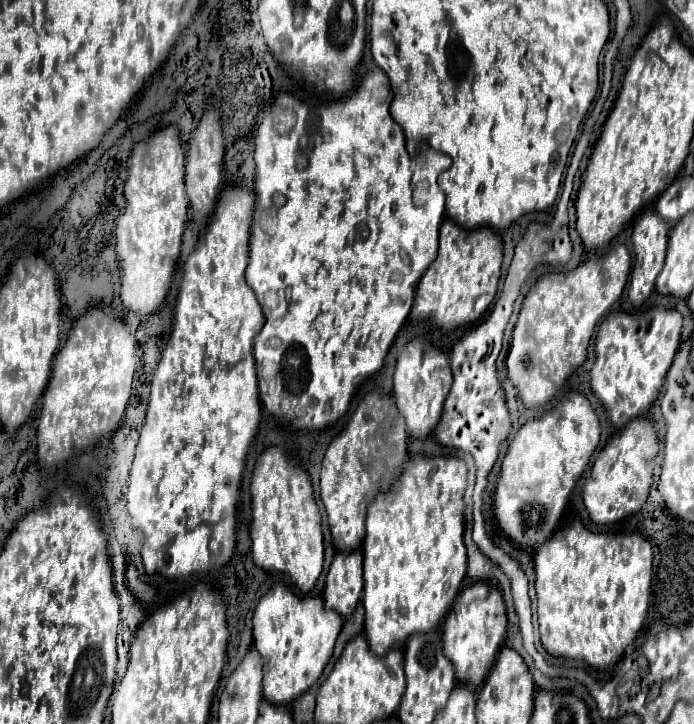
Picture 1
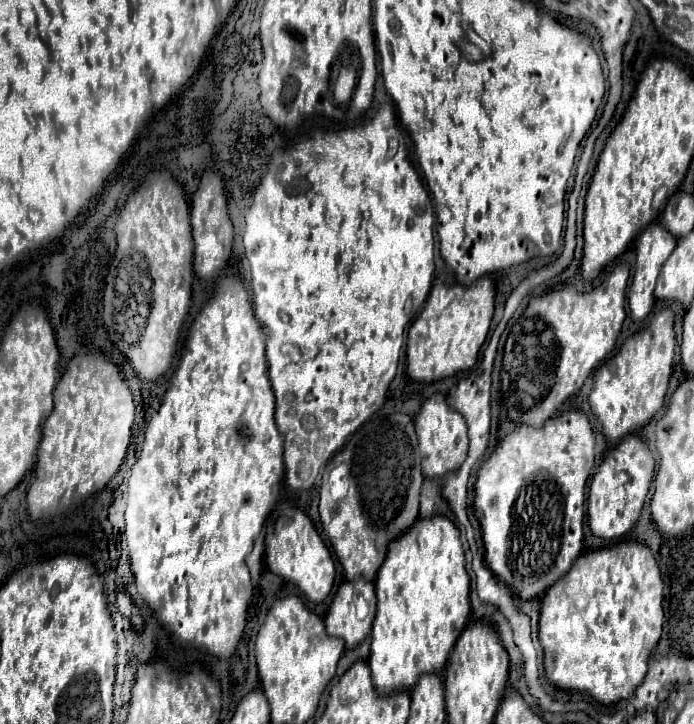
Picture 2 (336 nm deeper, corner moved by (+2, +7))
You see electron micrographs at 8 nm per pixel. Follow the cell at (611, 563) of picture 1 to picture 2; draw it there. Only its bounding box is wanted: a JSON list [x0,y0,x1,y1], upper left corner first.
[540,540,664,704]

